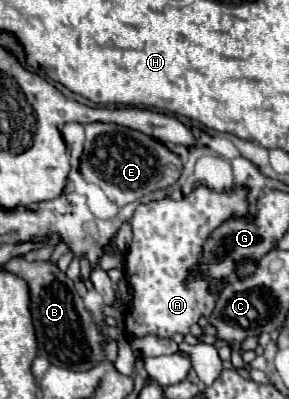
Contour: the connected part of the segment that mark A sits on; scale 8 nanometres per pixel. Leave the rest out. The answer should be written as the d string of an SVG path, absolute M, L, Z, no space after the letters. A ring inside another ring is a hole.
M202 185L180 201L168 197L164 201L138 205L132 219L134 239L126 255L126 273L132 273L128 275L128 283L134 293L132 305L126 313L126 335L186 335L190 325L194 325L202 315L208 317L212 313L218 295L212 295L208 291L210 281L194 279L186 283L188 271L198 267L202 245L212 229L216 229L230 217L242 217L244 213L248 213L246 193L246 189L216 193L214 189Z

